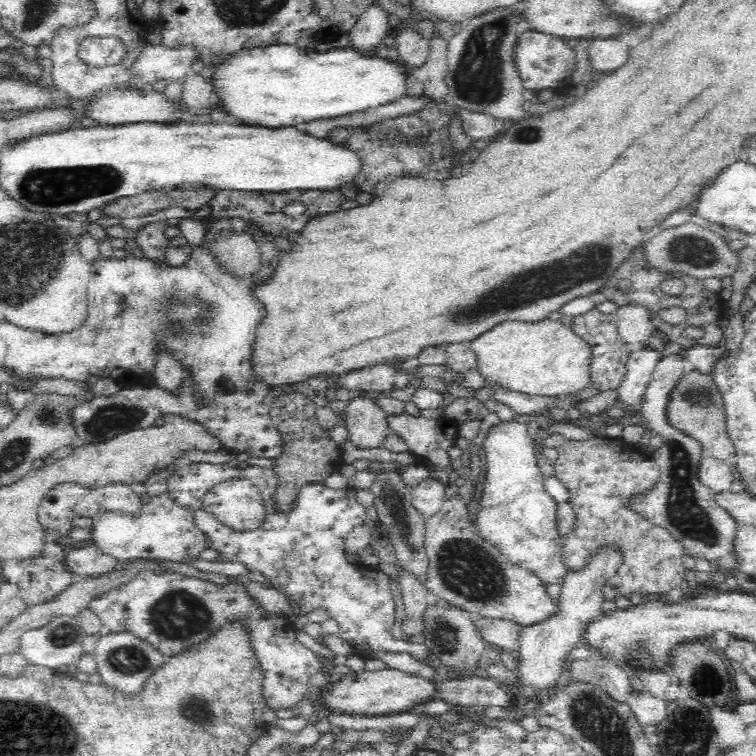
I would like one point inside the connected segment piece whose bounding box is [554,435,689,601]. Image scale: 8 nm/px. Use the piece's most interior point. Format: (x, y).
(604, 476)

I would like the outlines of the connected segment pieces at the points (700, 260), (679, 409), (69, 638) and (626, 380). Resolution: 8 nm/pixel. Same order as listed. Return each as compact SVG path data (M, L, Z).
M691 221L659 231L642 243L645 259L649 266L658 272L668 272L674 275L687 274L700 281L706 278L722 278L732 276L739 268L739 252L732 252L724 237L710 229L700 227Z
M696 370L685 374L675 390L672 390L667 410L668 423L696 439L702 445L704 456L733 461L735 446L727 434L724 402L713 382L712 374L699 374Z
M56 615L44 626L37 629L27 630L21 634L19 639L18 652L22 654L29 663L37 667L48 666L70 666L77 664L83 654L84 638L87 634L80 628L78 621L70 615Z
M638 345L631 351L628 356L627 364L625 365L625 374L617 389L617 400L628 404L628 411L631 411L631 406L638 404L640 397L644 395L646 388L651 382L656 364L661 360L662 356L659 351Z

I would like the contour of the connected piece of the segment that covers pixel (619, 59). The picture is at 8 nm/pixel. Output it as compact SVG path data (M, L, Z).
M596 38L589 41L586 51L593 70L604 74L604 72L620 68L626 62L630 47L620 38Z

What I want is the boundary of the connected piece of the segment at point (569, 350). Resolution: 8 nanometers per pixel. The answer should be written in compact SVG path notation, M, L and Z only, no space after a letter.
M546 317L540 322L504 322L470 342L470 347L477 357L478 371L488 379L488 383L518 394L561 398L576 395L592 384L592 349L571 326L566 327L559 320Z

